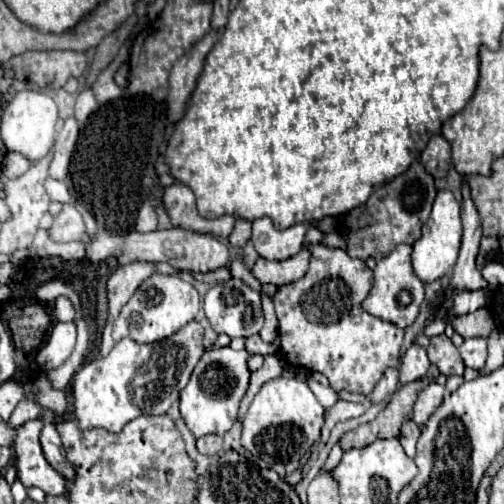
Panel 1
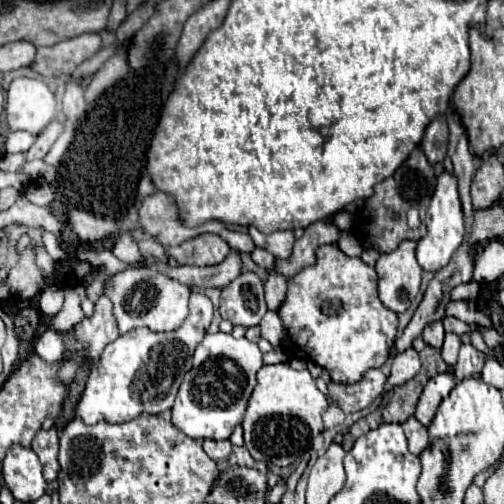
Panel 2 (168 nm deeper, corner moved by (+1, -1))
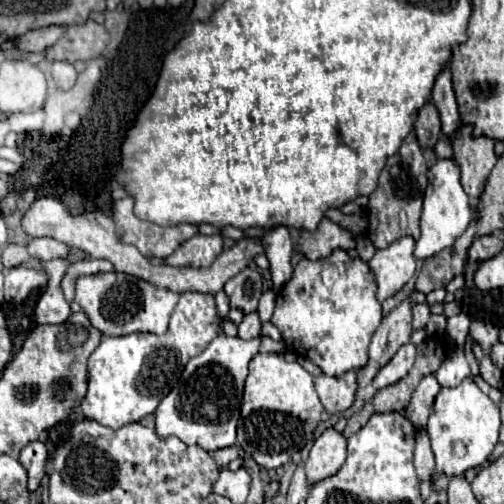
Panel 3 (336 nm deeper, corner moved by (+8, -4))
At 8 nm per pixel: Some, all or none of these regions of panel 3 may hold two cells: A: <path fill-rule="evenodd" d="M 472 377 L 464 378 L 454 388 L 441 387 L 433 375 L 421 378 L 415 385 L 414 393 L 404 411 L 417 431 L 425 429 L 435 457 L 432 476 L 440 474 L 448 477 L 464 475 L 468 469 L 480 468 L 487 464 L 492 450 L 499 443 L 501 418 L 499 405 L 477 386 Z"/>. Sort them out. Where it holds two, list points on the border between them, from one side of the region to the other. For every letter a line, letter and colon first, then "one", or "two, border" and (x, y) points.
A: two, border (441, 387), (435, 395), (425, 429)

